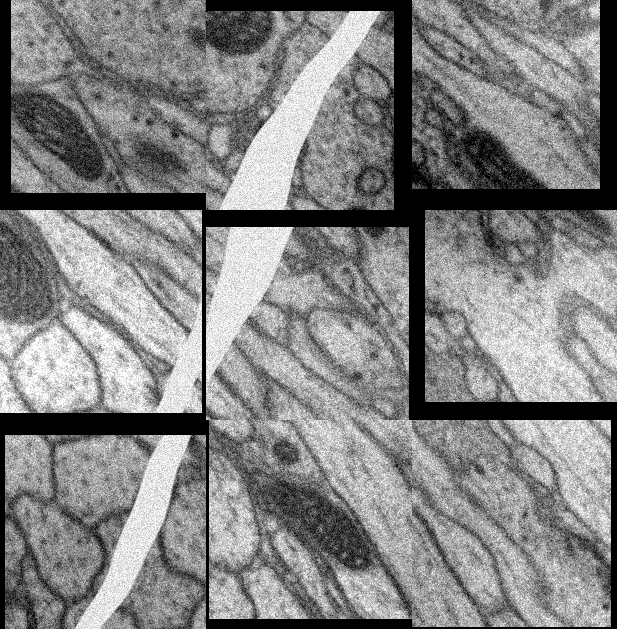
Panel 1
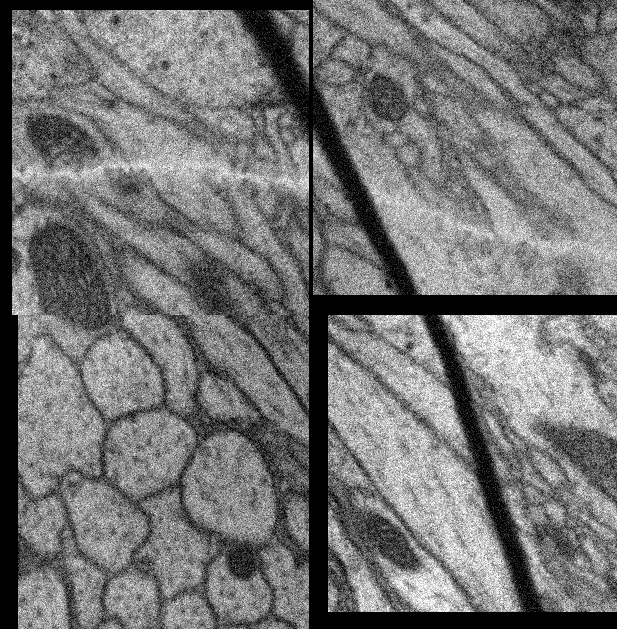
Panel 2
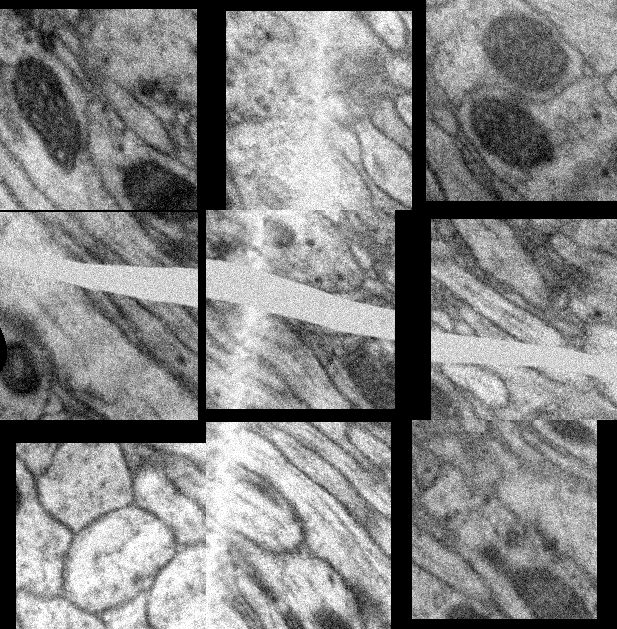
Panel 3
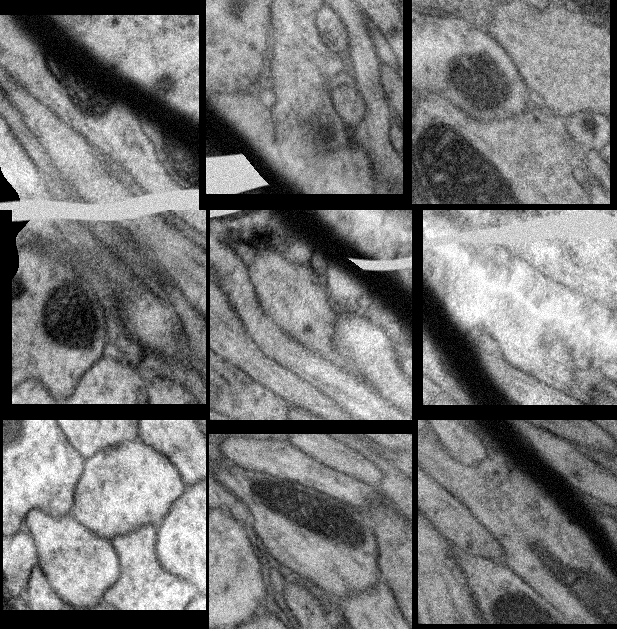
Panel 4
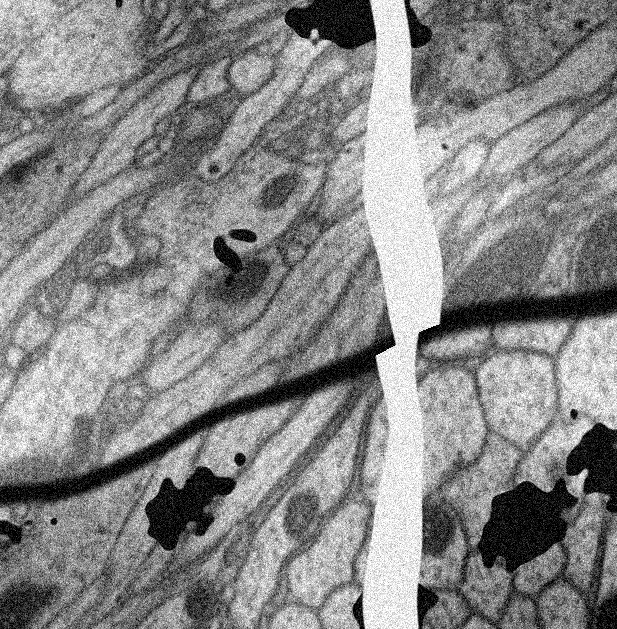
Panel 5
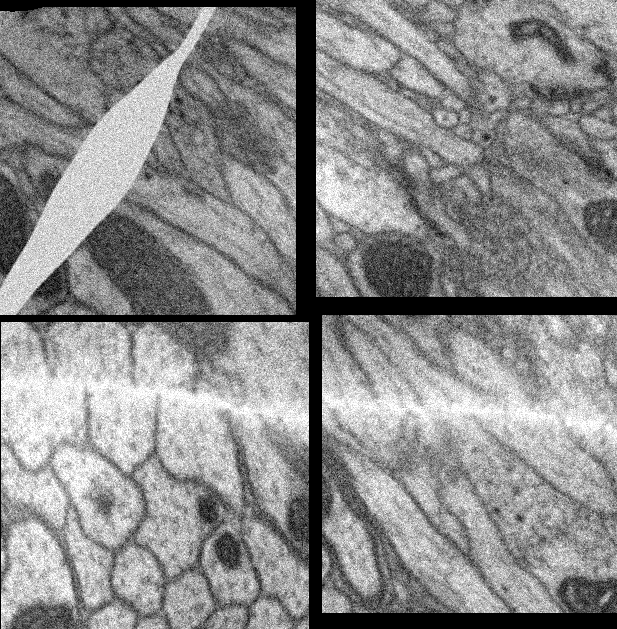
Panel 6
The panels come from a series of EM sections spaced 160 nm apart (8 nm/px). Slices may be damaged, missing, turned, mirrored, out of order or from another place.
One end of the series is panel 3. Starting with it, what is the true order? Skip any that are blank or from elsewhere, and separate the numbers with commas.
3, 4, 1, 2, 5, 6

